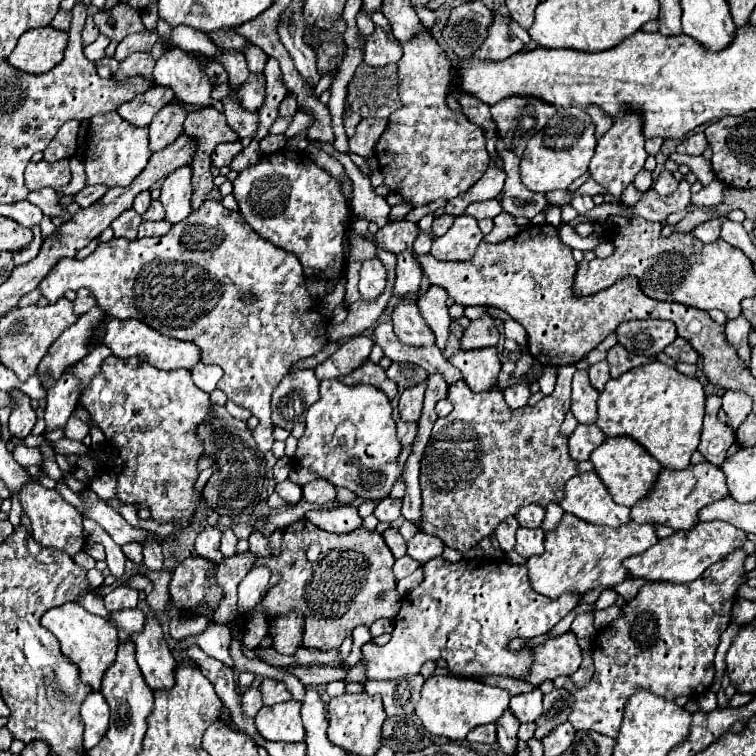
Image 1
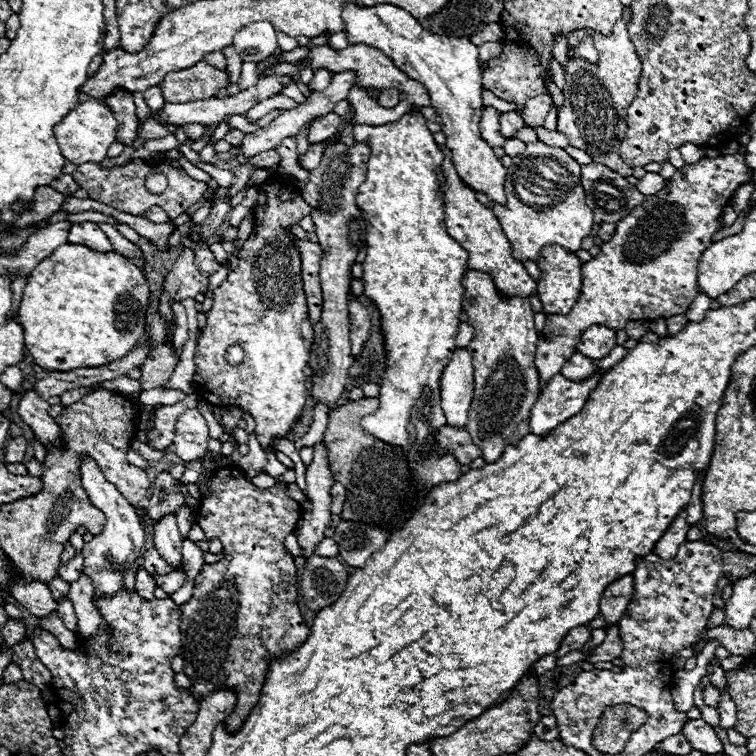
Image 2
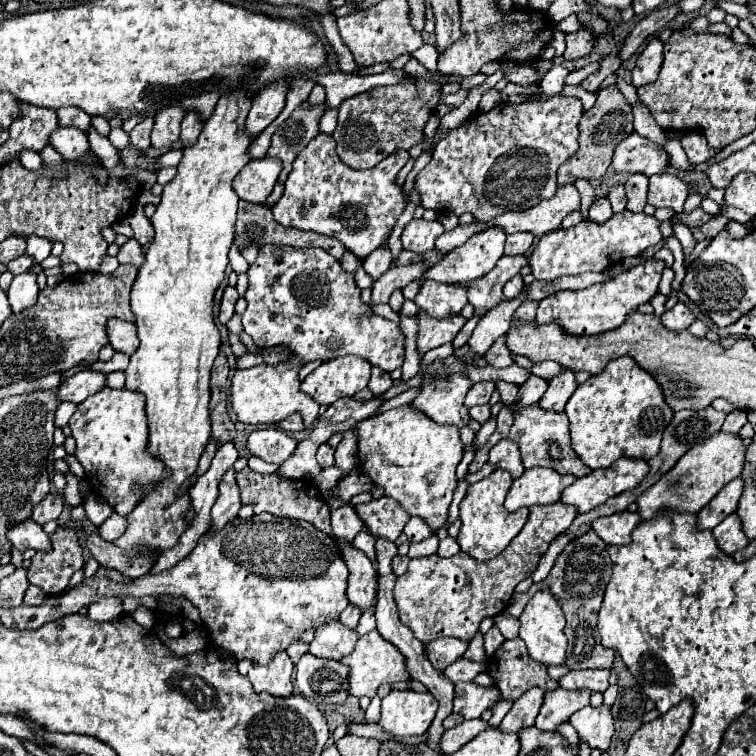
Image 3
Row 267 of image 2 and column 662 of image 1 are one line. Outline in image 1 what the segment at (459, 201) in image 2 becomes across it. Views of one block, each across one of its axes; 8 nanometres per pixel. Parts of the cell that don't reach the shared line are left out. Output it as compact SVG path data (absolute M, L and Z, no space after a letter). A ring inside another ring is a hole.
M710 462L690 464L686 470L660 470L660 476L652 486L652 492L648 492L644 500L636 502L630 508L630 512L634 522L654 522L668 524L674 530L690 530L698 520L698 510L714 500L720 500L726 494L728 488L724 484L722 468Z

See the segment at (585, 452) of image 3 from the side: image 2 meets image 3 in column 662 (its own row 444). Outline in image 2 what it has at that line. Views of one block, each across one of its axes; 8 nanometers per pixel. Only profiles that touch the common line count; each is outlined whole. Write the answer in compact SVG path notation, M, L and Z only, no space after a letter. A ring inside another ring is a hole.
M418 106L406 112L396 122L382 126L360 124L354 126L354 136L366 140L370 146L368 174L364 184L360 184L356 194L356 204L360 206L366 222L366 260L364 260L364 294L376 302L382 316L382 332L386 344L386 372L380 384L380 408L364 416L360 426L372 436L400 446L410 462L412 478L418 494L424 498L426 492L442 482L456 482L460 478L460 464L452 456L438 458L432 452L436 428L446 424L444 412L440 408L440 374L448 364L452 352L456 350L454 338L458 332L460 310L462 310L462 278L468 268L468 252L446 232L444 226L444 184L442 174L444 154L434 142L432 132Z

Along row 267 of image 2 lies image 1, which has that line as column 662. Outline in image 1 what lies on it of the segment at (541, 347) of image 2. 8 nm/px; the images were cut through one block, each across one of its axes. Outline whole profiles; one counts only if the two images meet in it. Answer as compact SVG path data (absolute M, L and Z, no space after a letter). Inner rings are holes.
M734 550L724 560L712 564L700 580L690 584L650 582L640 588L638 596L622 606L624 614L598 632L592 648L594 678L588 688L578 690L568 676L554 680L556 688L568 688L576 698L568 722L576 730L596 730L616 738L624 704L632 692L648 690L666 700L704 694L714 678L714 654L720 634L732 620L736 590L744 582L744 558L744 550Z

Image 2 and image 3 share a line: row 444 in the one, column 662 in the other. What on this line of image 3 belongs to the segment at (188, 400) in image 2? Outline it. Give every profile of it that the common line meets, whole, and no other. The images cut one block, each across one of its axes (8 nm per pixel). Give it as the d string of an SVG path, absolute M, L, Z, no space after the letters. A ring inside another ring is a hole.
M632 132L614 148L612 166L616 172L640 172L646 176L660 174L668 168L668 154L662 146Z

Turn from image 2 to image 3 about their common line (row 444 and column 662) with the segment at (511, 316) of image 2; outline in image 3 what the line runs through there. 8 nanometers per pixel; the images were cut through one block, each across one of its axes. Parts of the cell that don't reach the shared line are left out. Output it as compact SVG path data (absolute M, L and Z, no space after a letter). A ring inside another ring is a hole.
M716 432L702 444L692 446L676 464L672 470L666 472L664 478L660 478L652 488L648 488L638 498L638 514L644 520L654 518L664 508L680 510L680 512L700 512L730 480L740 476L744 468L744 454L746 446L738 434L726 434Z

